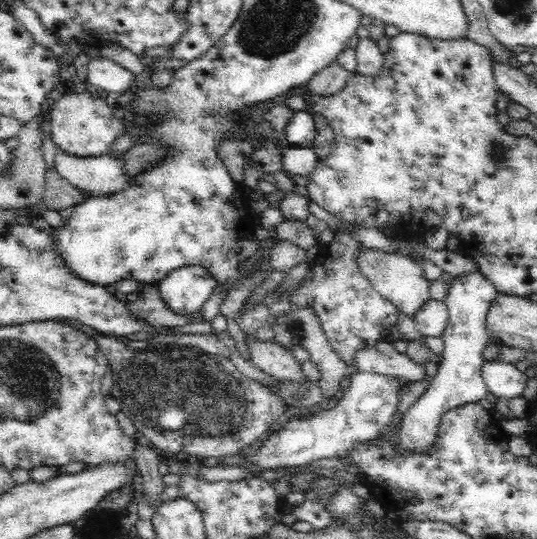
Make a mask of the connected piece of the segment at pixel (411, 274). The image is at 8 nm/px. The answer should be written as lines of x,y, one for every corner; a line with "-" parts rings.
366,249
359,255
359,268
385,299
388,299
401,313
415,317
423,305
431,300
431,283
425,277
425,270
407,255

